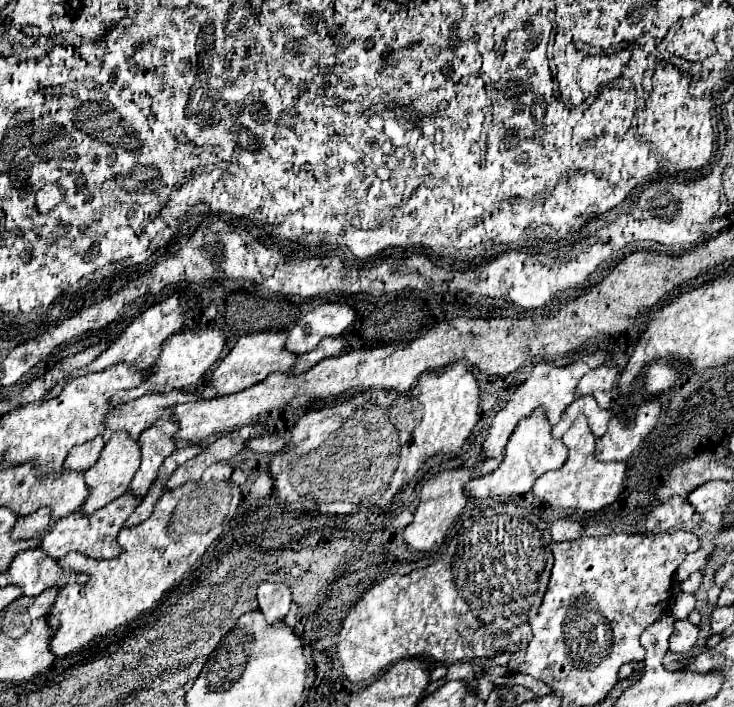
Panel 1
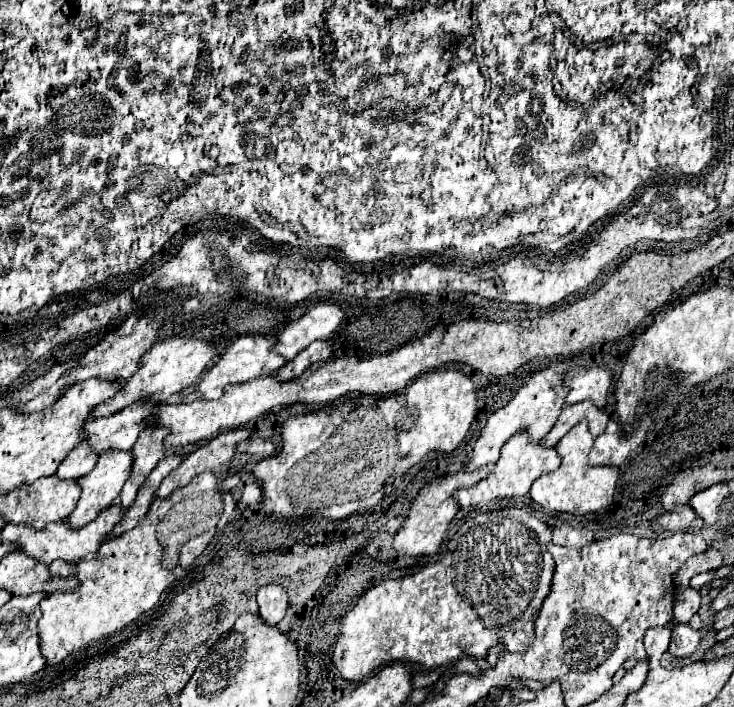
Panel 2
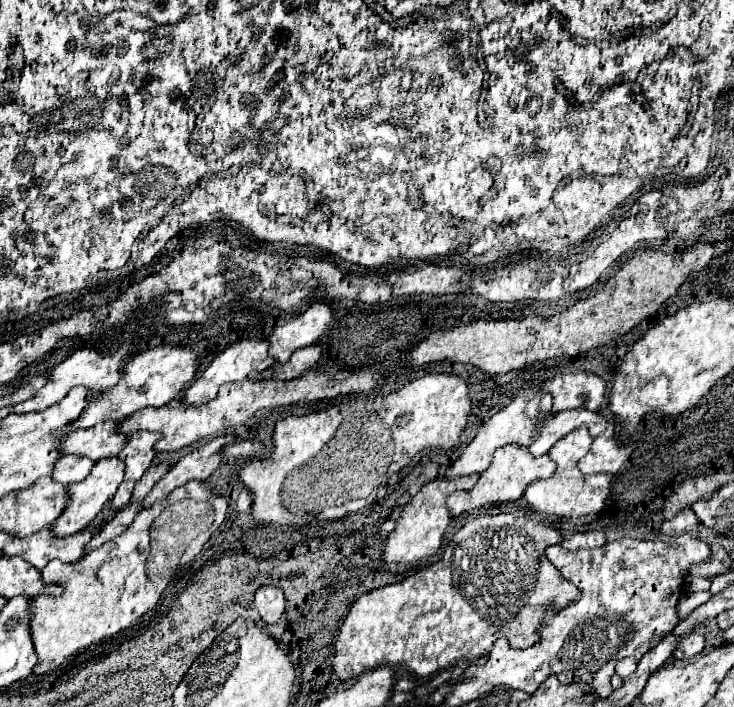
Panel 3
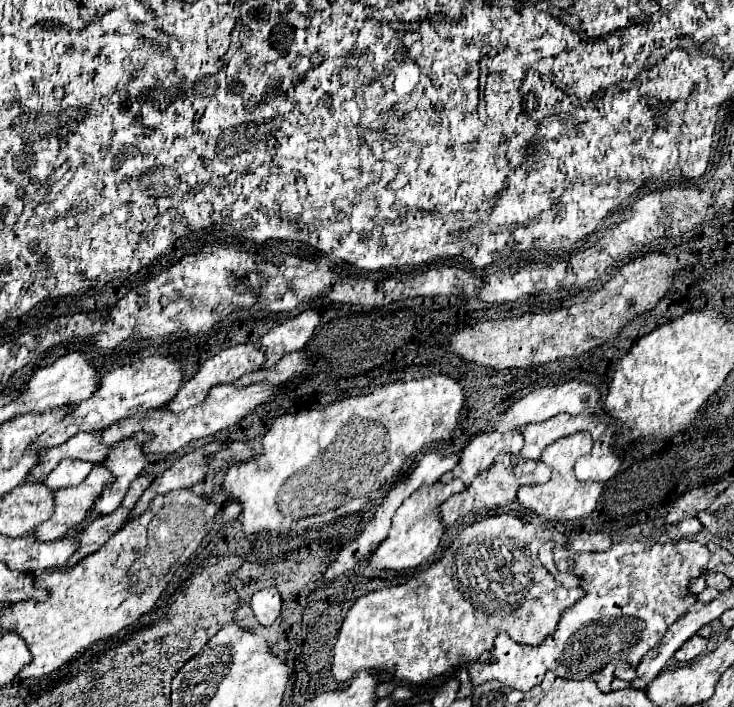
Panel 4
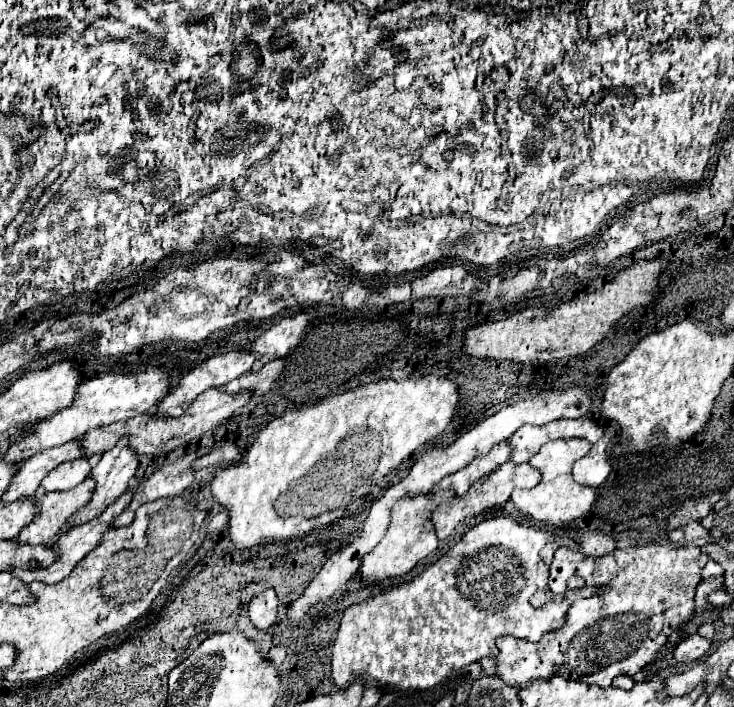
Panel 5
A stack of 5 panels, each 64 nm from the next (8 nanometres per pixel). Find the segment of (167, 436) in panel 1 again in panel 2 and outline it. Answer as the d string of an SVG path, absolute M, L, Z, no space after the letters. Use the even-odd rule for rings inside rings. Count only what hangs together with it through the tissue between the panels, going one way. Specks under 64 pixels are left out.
M148 426L144 432L140 432L132 452L134 452L134 466L132 466L132 476L124 484L124 490L120 494L120 504L122 508L128 508L136 494L138 488L144 484L148 474L154 470L154 466L166 456L166 446L164 438L168 436L168 428L164 426Z

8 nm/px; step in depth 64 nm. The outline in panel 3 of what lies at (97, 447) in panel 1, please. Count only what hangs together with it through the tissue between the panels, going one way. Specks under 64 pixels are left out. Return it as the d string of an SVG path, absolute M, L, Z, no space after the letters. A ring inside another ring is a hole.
M66 454L62 456L58 462L56 462L56 468L54 468L54 474L52 478L64 486L72 484L72 482L80 482L84 480L90 470L92 470L94 462L88 460L86 456L78 456L78 454Z

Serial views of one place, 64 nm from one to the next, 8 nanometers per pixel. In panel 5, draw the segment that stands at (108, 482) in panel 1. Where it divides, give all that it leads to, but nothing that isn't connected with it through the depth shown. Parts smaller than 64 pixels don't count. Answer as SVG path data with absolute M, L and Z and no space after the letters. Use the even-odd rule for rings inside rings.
M86 478L68 492L40 492L36 496L36 504L40 504L40 516L36 516L36 520L28 524L24 532L20 532L20 544L46 544L54 540L64 524L90 502L94 488L96 482Z

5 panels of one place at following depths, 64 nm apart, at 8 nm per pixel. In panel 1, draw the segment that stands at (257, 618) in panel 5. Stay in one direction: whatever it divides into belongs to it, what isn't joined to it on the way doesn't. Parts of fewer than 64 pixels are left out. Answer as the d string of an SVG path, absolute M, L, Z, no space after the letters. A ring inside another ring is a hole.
M262 582L258 586L258 602L260 602L260 610L264 612L266 620L274 622L288 614L290 604L292 604L292 594L286 584Z

